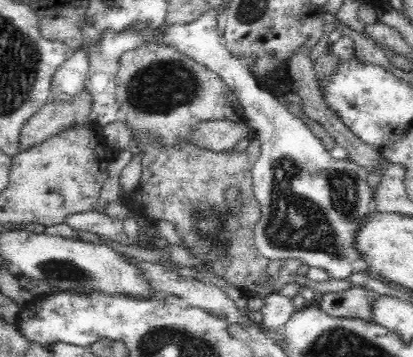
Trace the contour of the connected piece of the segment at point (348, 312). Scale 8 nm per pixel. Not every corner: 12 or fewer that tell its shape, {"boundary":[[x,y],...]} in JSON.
{"boundary":[[363,288],[327,292],[313,305],[336,318],[371,320]]}

